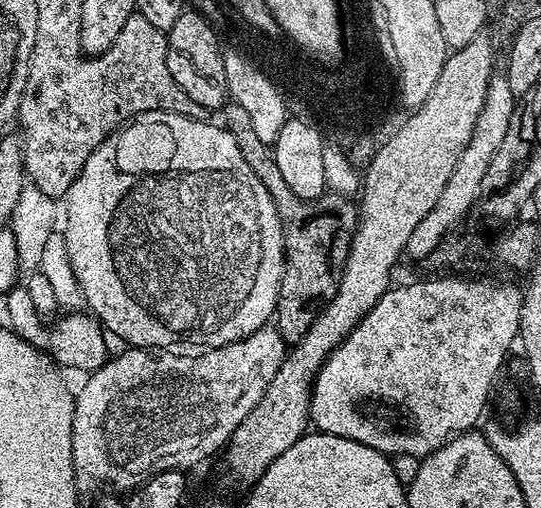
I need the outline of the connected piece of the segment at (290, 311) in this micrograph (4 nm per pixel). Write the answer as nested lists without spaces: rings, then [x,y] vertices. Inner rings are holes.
[[[229,102],[223,109],[223,115],[224,127],[228,128],[235,142],[239,142],[239,150],[247,166],[251,166],[259,182],[267,186],[267,194],[271,194],[271,202],[275,202],[275,210],[281,219],[281,229],[285,235],[285,273],[279,286],[275,327],[286,344],[292,346],[299,343],[307,330],[311,330],[311,322],[315,322],[322,308],[331,298],[335,298],[349,247],[357,233],[359,208],[350,197],[336,194],[326,194],[317,200],[298,198],[291,186],[283,182],[283,174],[279,174],[272,147],[259,142],[247,110]]]

